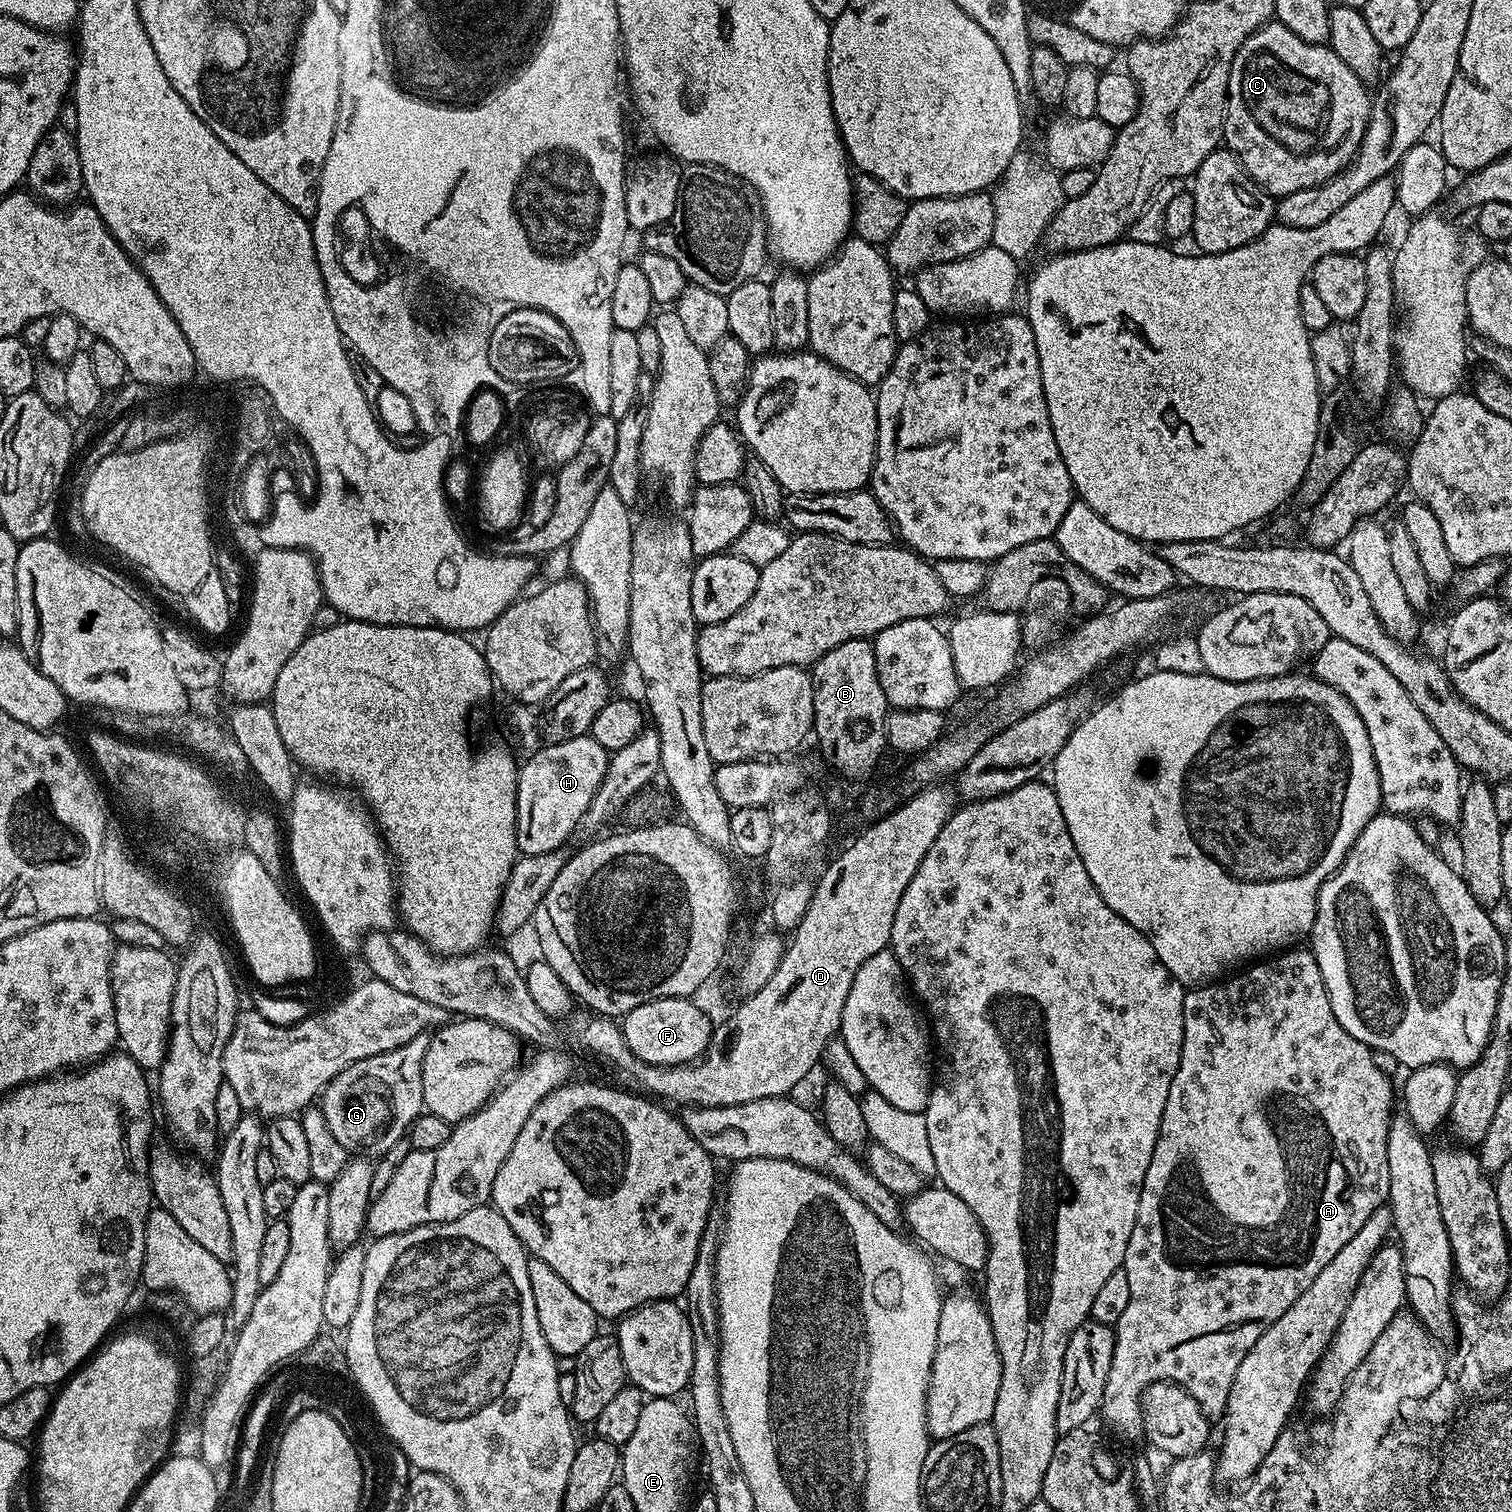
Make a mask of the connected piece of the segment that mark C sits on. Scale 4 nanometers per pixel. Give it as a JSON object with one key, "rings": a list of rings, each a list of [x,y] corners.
{"rings":[[[1279,22],[1263,24],[1242,42],[1232,63],[1223,143],[1239,158],[1252,181],[1273,197],[1313,188],[1337,176],[1355,158],[1372,112],[1367,91],[1364,81],[1327,44],[1302,42],[1294,30]]]}

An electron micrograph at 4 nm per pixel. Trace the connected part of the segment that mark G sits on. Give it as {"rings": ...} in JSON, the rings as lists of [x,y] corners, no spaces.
{"rings":[[[424,1031],[398,1050],[390,1050],[386,1054],[374,1054],[370,1058],[362,1058],[358,1062],[347,1064],[324,1087],[322,1107],[326,1114],[326,1122],[330,1126],[330,1131],[334,1133],[334,1138],[338,1138],[342,1146],[346,1146],[348,1153],[378,1158],[386,1154],[386,1150],[390,1150],[394,1142],[407,1137],[412,1123],[425,1111],[422,1098],[422,1062],[426,1058],[426,1050],[431,1041],[431,1035]]]}

